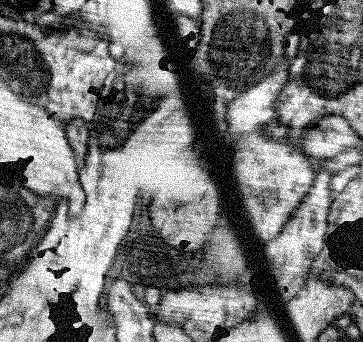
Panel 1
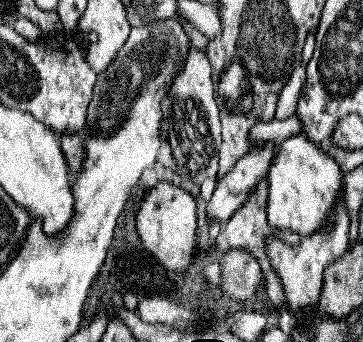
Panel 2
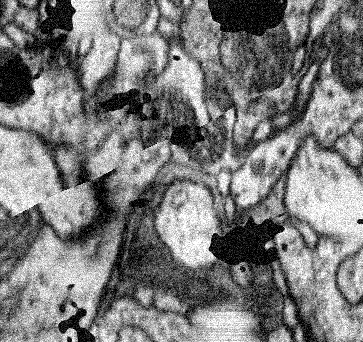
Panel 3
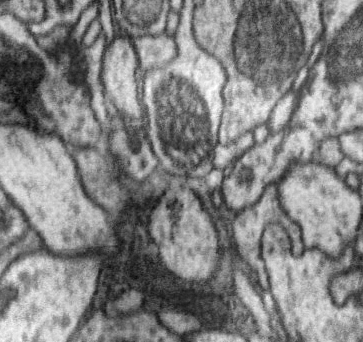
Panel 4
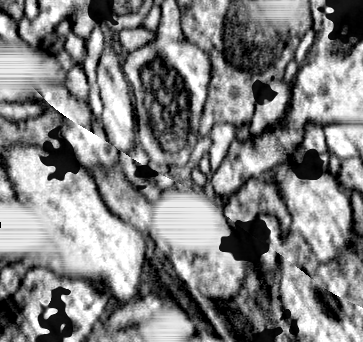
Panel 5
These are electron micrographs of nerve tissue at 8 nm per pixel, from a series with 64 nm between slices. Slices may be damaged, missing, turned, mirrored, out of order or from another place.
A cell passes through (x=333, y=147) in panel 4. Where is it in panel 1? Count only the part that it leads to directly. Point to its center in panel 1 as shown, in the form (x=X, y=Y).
(x=342, y=161)

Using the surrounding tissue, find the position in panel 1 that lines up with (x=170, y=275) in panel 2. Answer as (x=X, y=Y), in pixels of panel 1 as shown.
(x=200, y=266)

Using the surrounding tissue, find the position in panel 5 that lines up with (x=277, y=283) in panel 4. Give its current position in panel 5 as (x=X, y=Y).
(x=290, y=292)

